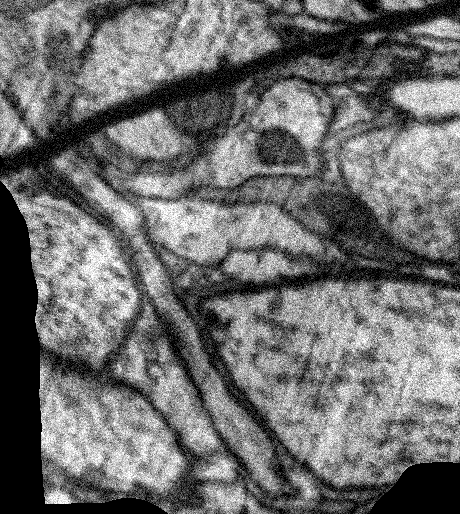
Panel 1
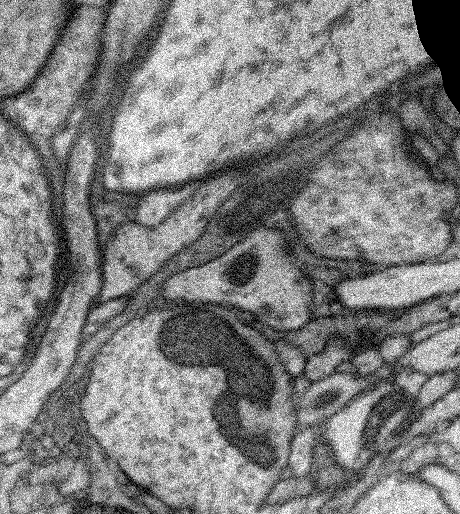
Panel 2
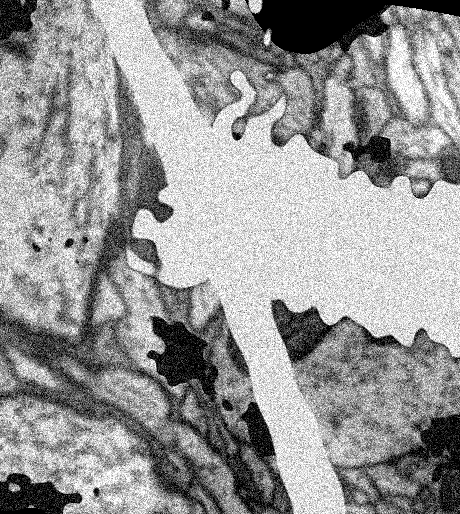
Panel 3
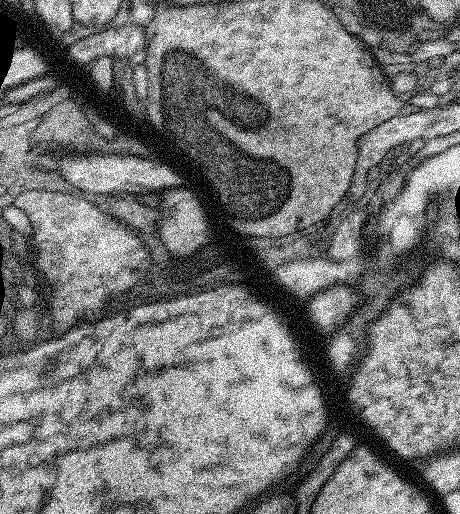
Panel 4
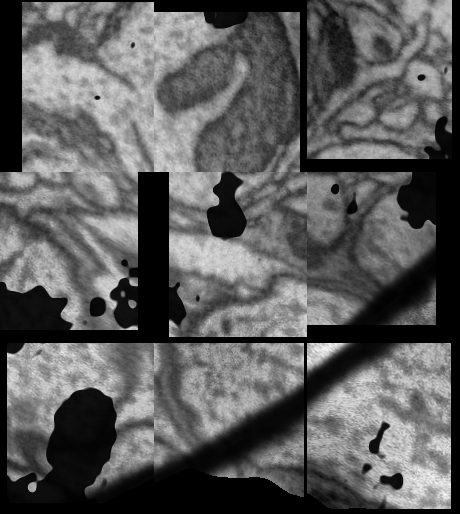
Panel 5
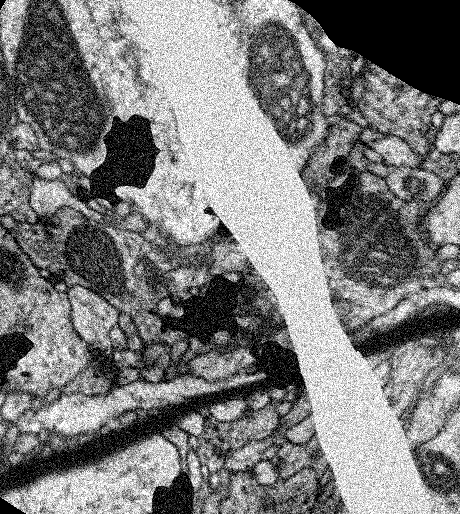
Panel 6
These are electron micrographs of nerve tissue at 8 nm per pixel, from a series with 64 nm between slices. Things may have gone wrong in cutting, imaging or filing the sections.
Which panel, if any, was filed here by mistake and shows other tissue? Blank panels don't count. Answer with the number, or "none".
6

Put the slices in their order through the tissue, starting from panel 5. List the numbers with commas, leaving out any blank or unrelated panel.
5, 4, 3, 2, 1

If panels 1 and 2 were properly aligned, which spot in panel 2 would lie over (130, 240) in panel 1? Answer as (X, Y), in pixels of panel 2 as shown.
(78, 264)

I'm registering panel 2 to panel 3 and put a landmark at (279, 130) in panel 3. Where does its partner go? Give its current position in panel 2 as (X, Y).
(350, 231)

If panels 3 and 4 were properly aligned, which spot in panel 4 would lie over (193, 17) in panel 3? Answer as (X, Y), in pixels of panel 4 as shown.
(24, 297)

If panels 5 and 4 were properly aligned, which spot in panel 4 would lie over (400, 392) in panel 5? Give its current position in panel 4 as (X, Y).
(71, 455)

